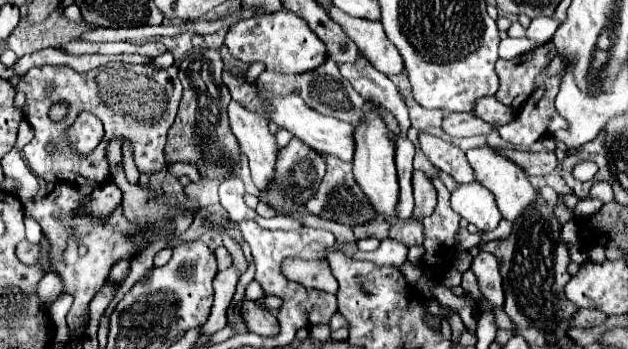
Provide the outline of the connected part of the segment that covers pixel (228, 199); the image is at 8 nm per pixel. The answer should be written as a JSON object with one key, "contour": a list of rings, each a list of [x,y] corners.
{"contour":[[[239,176],[227,178],[221,188],[219,188],[219,196],[221,196],[221,206],[227,210],[229,220],[231,222],[241,222],[241,220],[253,220],[257,216],[255,210],[247,208],[243,202],[243,180]]]}

